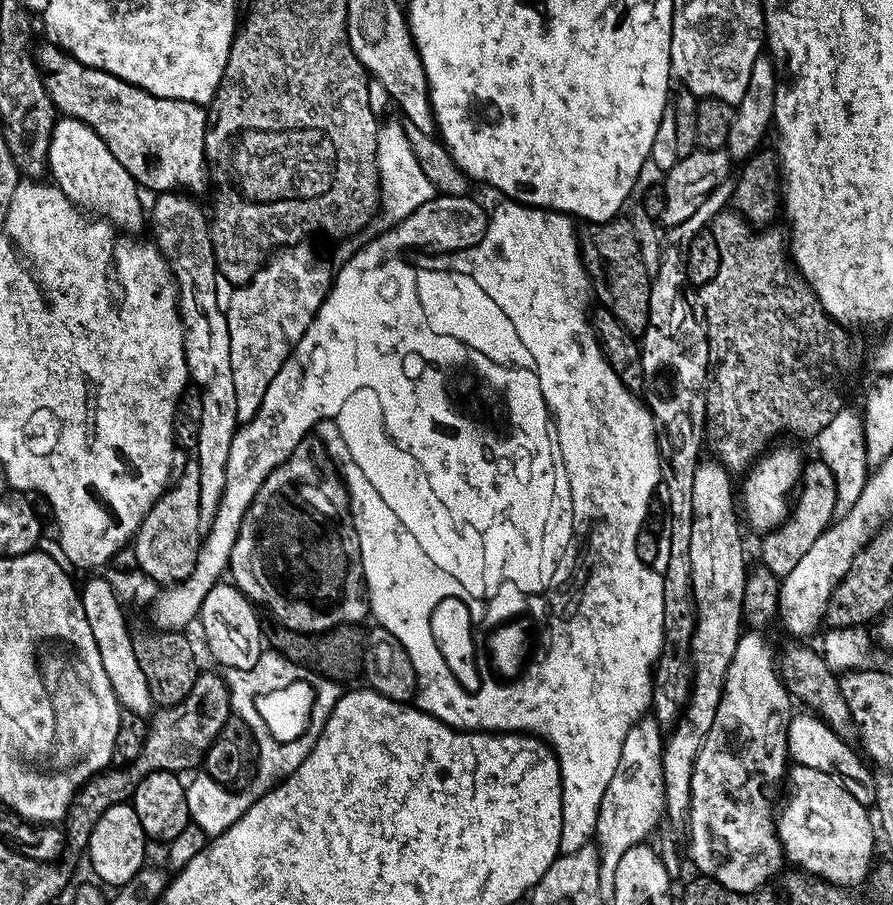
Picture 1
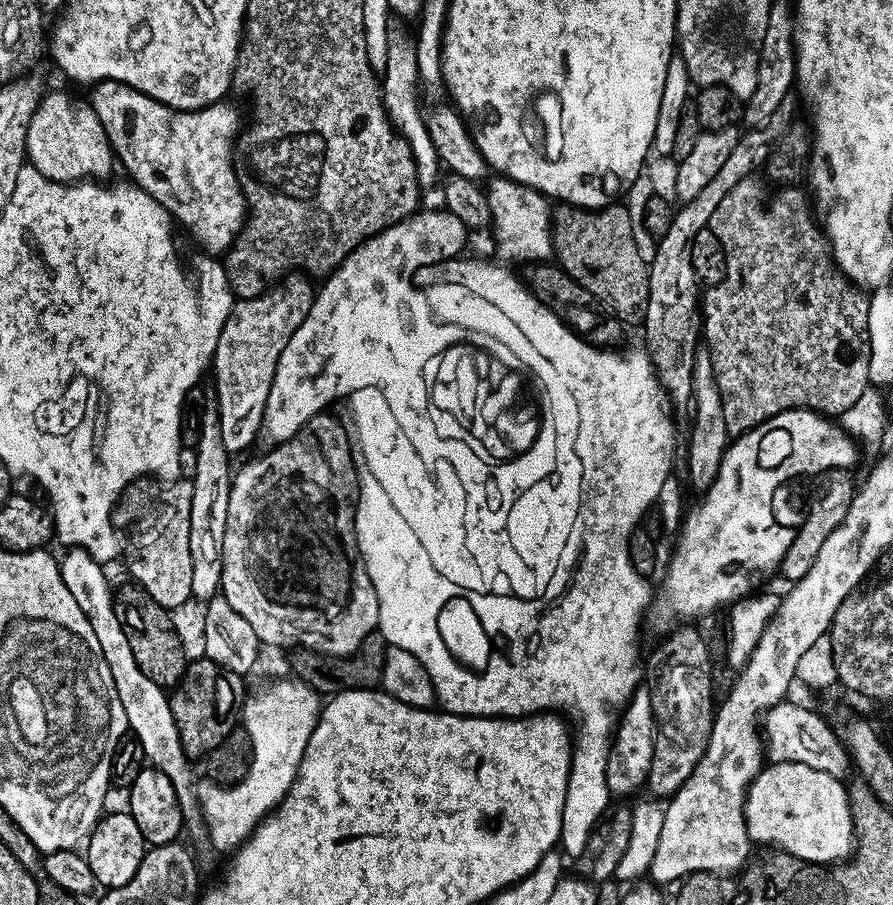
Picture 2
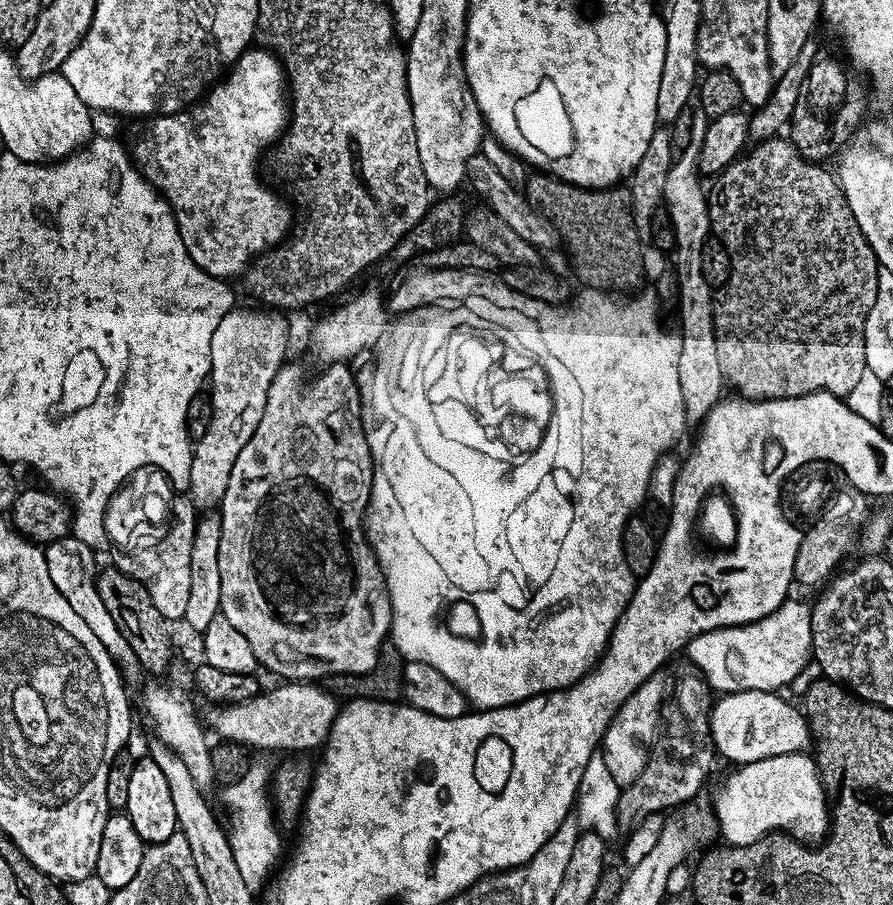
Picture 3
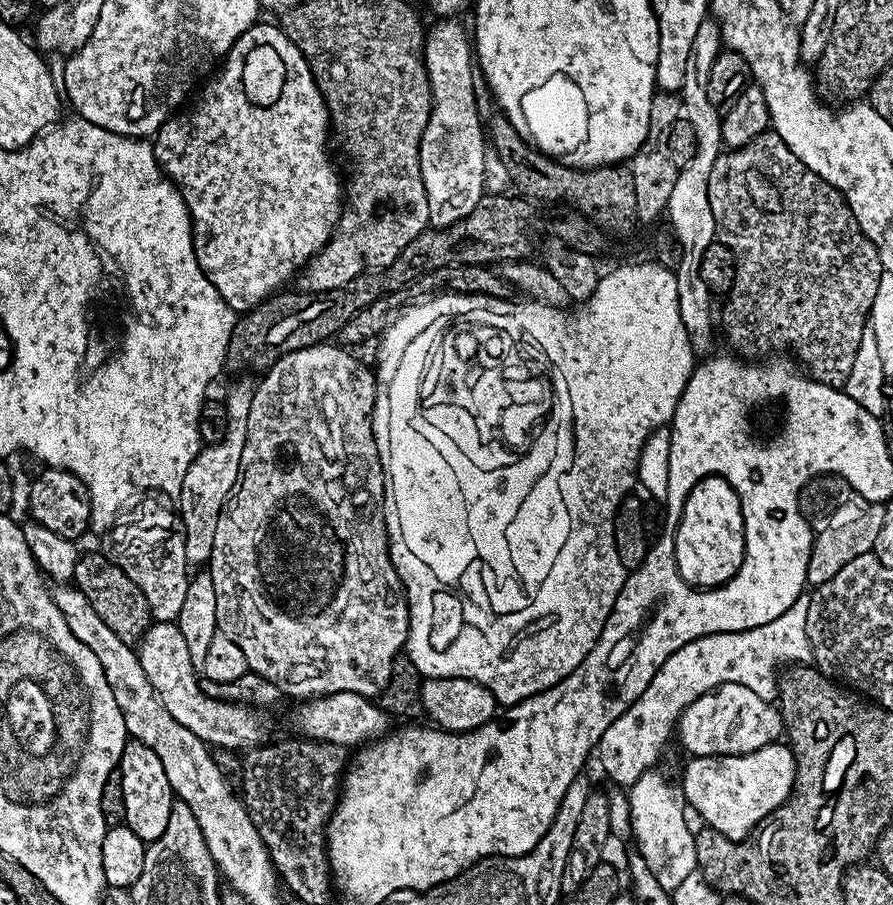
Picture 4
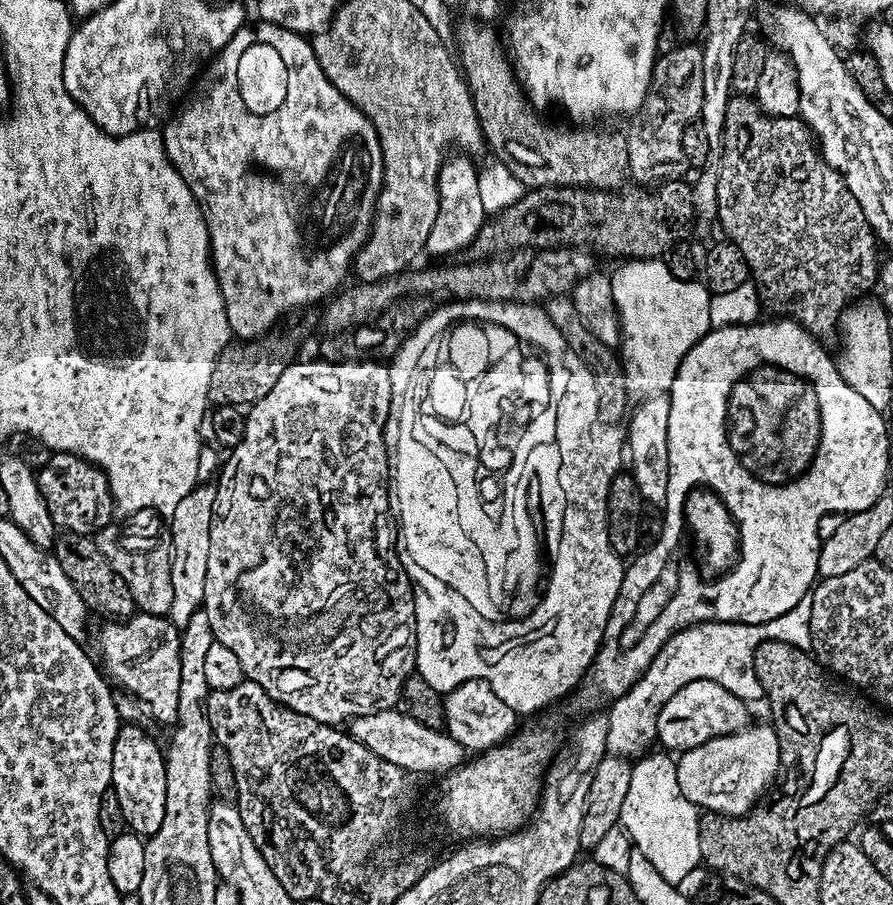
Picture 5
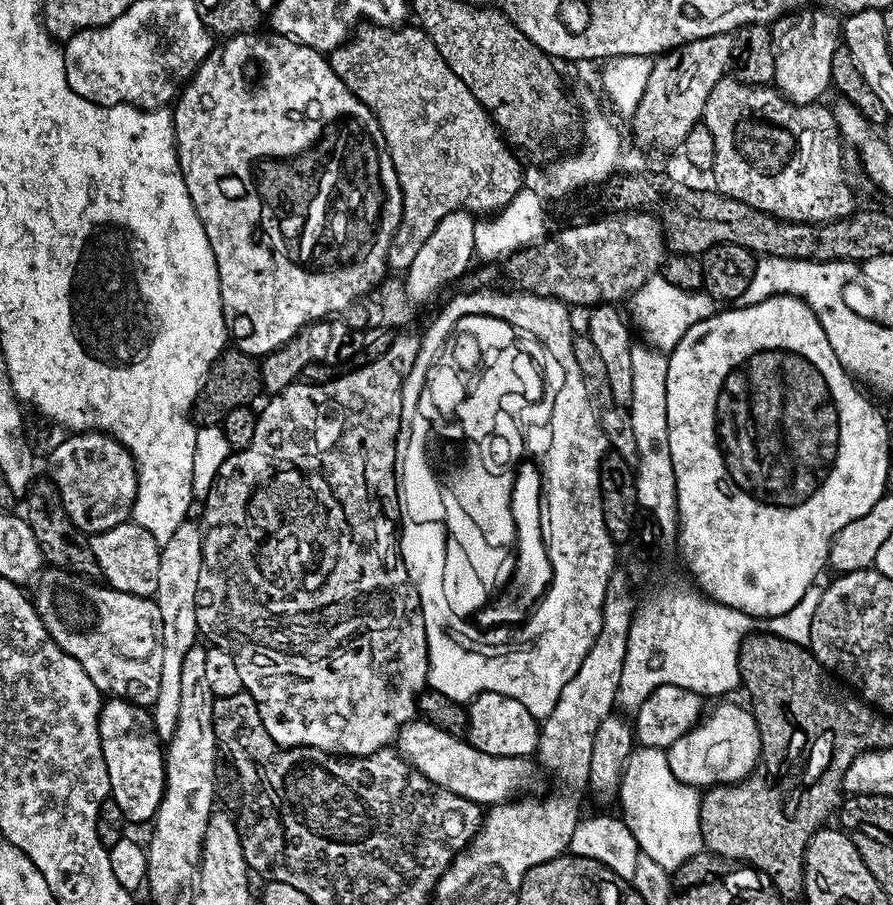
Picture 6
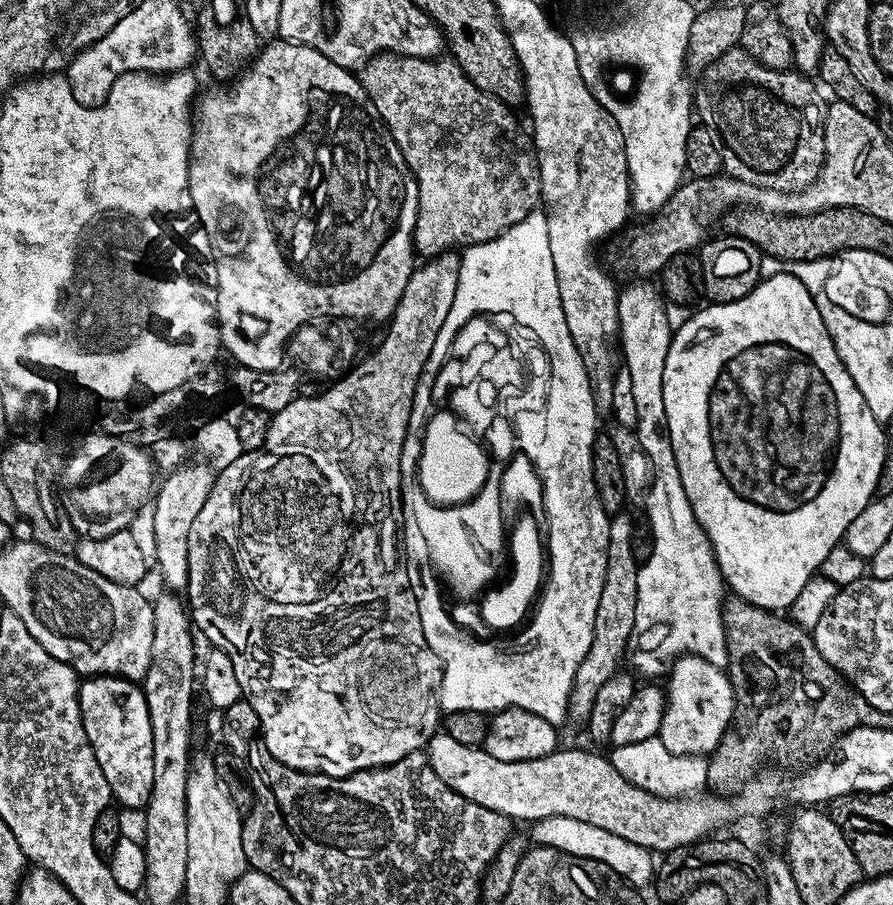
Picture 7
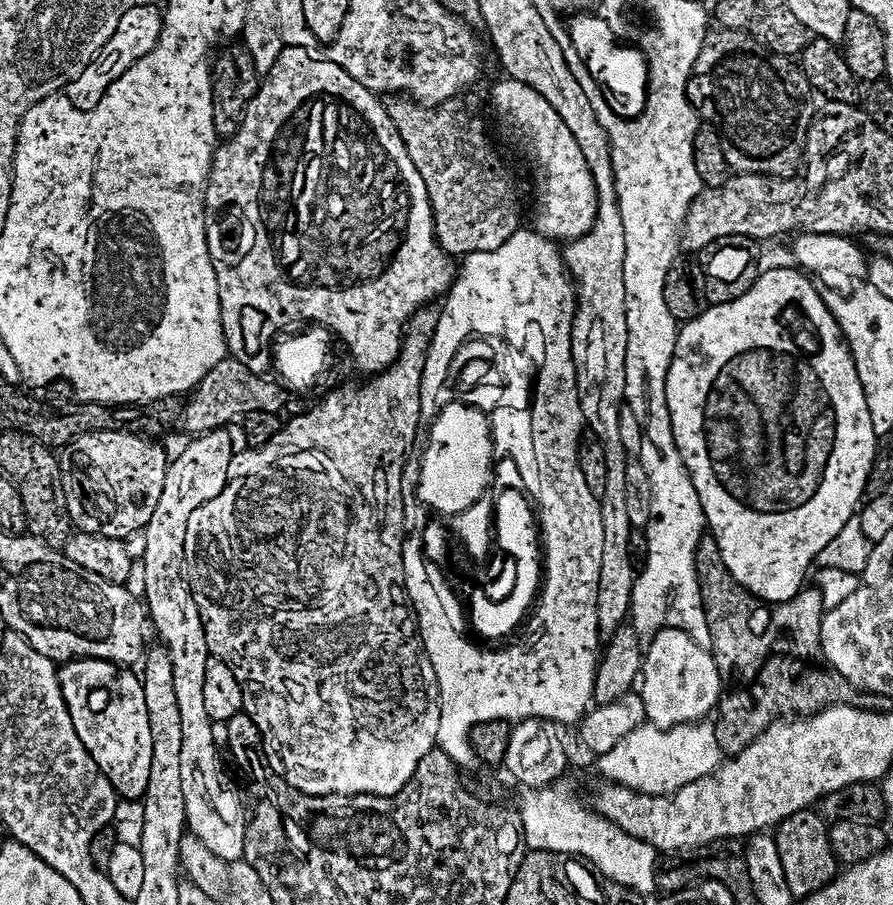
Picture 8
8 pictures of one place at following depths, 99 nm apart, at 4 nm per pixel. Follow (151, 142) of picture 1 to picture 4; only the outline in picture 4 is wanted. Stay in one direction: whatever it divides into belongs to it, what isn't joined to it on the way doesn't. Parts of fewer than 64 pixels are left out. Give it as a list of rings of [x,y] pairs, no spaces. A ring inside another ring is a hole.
[[[263,22],[253,24],[250,30],[246,30],[246,34],[238,38],[238,42],[234,42],[234,46],[230,46],[230,50],[222,61],[222,67],[203,85],[203,88],[204,93],[196,101],[195,99],[191,101],[193,104],[189,112],[181,111],[179,114],[169,116],[163,126],[155,132],[156,161],[160,164],[160,169],[164,171],[165,176],[176,185],[176,189],[180,191],[180,196],[184,200],[184,205],[188,207],[188,217],[192,220],[192,245],[194,254],[198,258],[198,266],[218,290],[218,294],[222,294],[224,301],[232,307],[233,312],[243,314],[249,312],[251,308],[257,308],[277,289],[287,285],[284,283],[292,275],[295,277],[316,253],[324,249],[326,242],[336,231],[336,225],[340,222],[342,176],[340,180],[335,166],[332,165],[332,156],[328,153],[330,121],[328,107],[324,105],[324,96],[320,93],[319,86],[316,85],[306,58],[300,52],[298,45],[290,42],[283,27],[276,25],[275,28],[274,25],[263,24]]]

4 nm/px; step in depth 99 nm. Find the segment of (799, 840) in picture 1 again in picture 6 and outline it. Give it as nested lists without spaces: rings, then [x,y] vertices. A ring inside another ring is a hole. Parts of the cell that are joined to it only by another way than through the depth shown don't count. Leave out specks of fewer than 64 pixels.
[[[720,702],[716,709],[712,713],[705,715],[701,719],[700,723],[696,727],[691,728],[686,734],[682,734],[675,742],[666,749],[668,753],[668,761],[670,762],[670,770],[674,770],[674,778],[678,778],[683,784],[691,784],[700,790],[707,790],[715,788],[717,784],[739,784],[742,780],[747,780],[748,776],[756,768],[756,765],[760,763],[760,731],[756,725],[756,719],[752,716],[751,711],[747,707],[739,708],[736,704],[724,704],[728,702]]]

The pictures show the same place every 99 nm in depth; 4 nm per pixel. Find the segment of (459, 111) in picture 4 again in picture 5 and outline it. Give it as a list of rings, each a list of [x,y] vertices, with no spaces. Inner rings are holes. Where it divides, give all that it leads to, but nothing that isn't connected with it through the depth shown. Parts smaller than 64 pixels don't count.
[[[449,155],[441,164],[440,176],[436,180],[440,201],[438,214],[434,218],[434,226],[430,230],[430,238],[426,238],[424,252],[427,255],[448,256],[451,252],[463,253],[486,219],[481,195],[478,194],[477,165],[472,165],[467,155],[452,155]]]

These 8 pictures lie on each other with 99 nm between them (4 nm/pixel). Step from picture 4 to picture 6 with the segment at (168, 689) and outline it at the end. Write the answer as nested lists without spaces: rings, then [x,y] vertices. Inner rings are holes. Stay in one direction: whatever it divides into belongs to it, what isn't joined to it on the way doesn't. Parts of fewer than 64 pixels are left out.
[[[49,567],[39,582],[36,596],[34,592],[36,612],[58,647],[66,650],[90,674],[90,682],[109,697],[129,700],[131,704],[152,705],[158,698],[158,684],[162,682],[162,614],[155,599],[119,592],[100,582],[92,584],[96,582],[81,578],[75,572],[65,572],[63,568]]]

